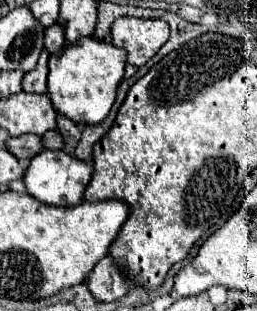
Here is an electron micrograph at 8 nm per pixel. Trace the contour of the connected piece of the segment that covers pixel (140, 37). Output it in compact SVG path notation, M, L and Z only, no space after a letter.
M121 16L113 22L113 44L127 50L127 63L142 66L169 38L169 24L163 18Z

